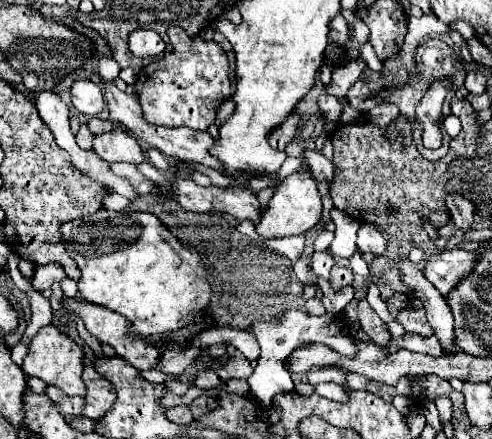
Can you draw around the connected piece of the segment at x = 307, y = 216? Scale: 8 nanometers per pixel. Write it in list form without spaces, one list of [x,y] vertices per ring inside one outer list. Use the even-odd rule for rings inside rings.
[[[302,166],[298,172],[284,178],[282,184],[276,188],[272,200],[268,202],[268,208],[264,210],[260,222],[256,224],[256,232],[266,240],[296,236],[314,228],[320,222],[320,216],[322,216],[322,200],[316,188],[316,180],[308,172],[308,168]]]

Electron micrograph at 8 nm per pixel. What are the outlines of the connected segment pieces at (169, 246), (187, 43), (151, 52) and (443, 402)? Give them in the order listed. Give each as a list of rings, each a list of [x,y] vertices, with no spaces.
[[[98,210],[88,218],[72,220],[60,226],[62,242],[68,250],[68,256],[76,260],[82,276],[78,280],[78,290],[84,300],[90,304],[104,306],[112,312],[126,316],[130,322],[130,330],[140,336],[174,332],[194,320],[194,314],[200,310],[208,310],[208,302],[212,298],[210,284],[206,282],[206,270],[196,250],[178,242],[178,238],[154,216],[148,212],[112,212]]]
[[[170,26],[166,34],[174,52],[162,54],[136,76],[134,90],[144,120],[164,128],[188,126],[194,130],[206,130],[214,122],[220,102],[232,96],[228,56],[216,42],[206,42],[200,36],[190,38],[180,26]]]
[[[136,30],[128,38],[128,48],[134,56],[158,56],[164,52],[164,40],[154,30]]]
[[[436,398],[436,408],[440,412],[440,420],[442,422],[448,422],[452,418],[452,402],[448,398]]]

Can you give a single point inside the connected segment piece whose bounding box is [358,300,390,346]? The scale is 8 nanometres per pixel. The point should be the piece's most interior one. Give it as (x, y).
(371, 324)

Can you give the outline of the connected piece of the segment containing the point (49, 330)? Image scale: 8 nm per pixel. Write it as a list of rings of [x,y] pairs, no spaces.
[[[54,324],[42,326],[38,334],[30,340],[28,354],[22,362],[22,370],[26,376],[36,376],[46,384],[58,386],[68,396],[84,396],[84,382],[82,382],[82,368],[84,368],[84,350],[74,340],[58,332]]]

